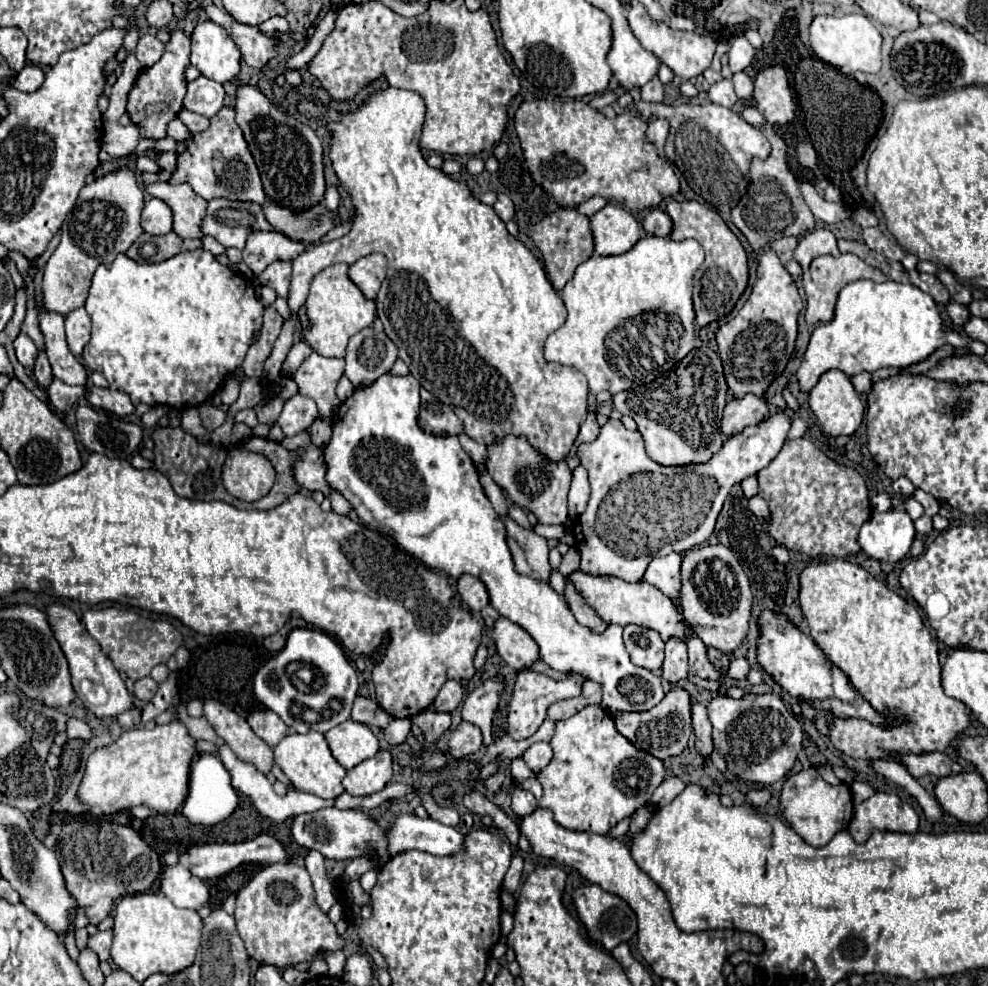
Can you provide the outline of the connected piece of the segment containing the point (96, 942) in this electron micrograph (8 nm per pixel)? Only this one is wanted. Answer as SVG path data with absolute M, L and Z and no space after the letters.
M112 930L106 932L98 932L88 940L88 948L96 952L98 960L110 960L110 946L112 946Z

